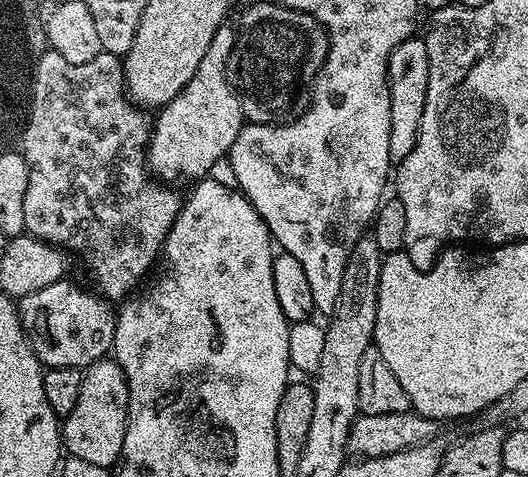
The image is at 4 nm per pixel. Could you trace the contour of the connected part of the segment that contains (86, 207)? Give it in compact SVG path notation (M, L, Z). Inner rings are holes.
M47 49L44 54L37 58L32 71L32 93L29 95L29 109L25 127L20 135L20 142L22 142L20 153L28 164L28 192L24 192L25 233L31 234L33 238L38 238L50 246L56 246L63 252L69 252L71 255L73 255L72 253L79 254L86 261L91 276L98 281L99 287L97 286L97 289L110 300L115 300L114 298L118 298L117 300L125 299L139 285L137 282L149 272L150 265L154 261L154 265L159 261L162 246L166 243L168 232L181 212L184 201L183 195L178 195L170 187L173 185L163 184L161 181L155 180L148 169L148 147L152 133L152 118L151 115L146 115L149 113L145 109L139 108L130 101L124 85L126 73L122 70L122 64L123 59L119 55L105 52L96 55L92 60L87 60L84 64L71 64L70 61L64 60L64 56L60 56L60 52Z

